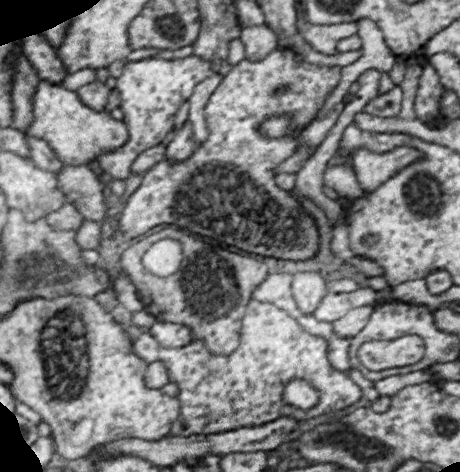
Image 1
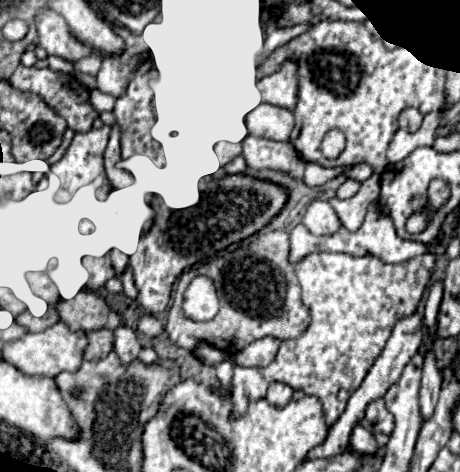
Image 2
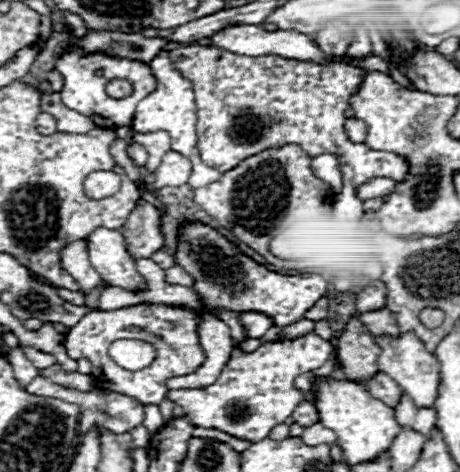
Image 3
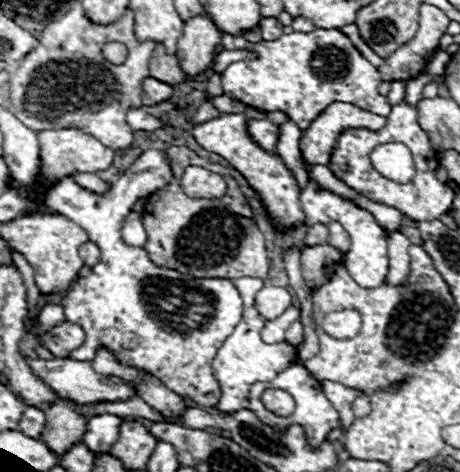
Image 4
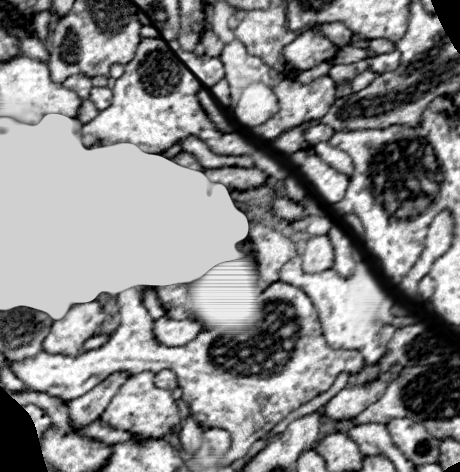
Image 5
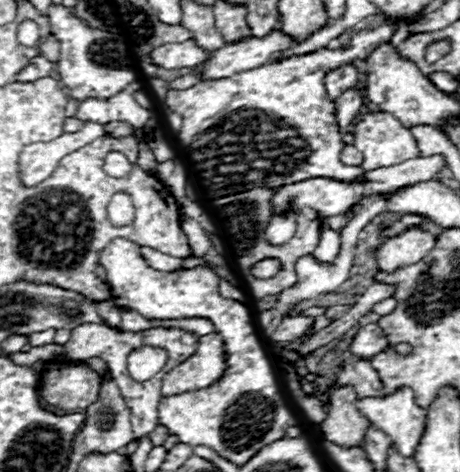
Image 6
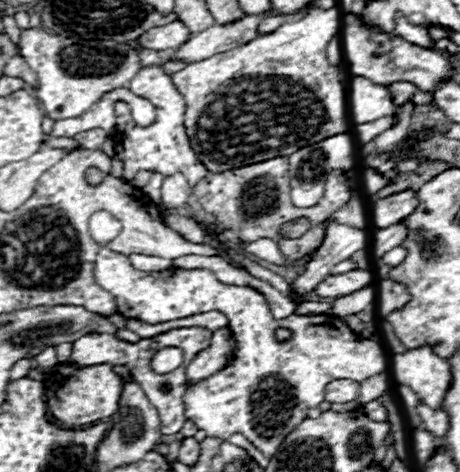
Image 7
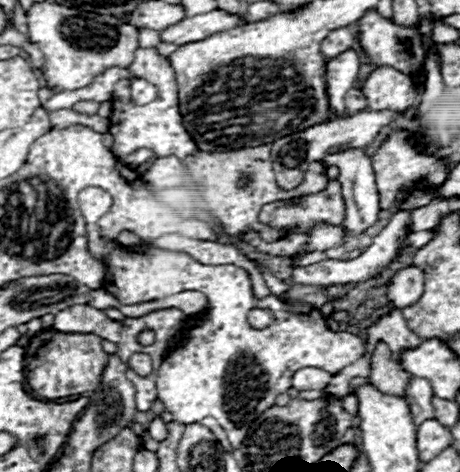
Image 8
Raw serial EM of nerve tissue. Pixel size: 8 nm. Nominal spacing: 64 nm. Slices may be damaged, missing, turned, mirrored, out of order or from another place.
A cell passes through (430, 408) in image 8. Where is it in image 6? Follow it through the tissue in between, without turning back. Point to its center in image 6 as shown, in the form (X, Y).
(376, 445)

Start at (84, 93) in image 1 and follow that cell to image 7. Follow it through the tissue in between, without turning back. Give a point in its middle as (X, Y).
(341, 392)

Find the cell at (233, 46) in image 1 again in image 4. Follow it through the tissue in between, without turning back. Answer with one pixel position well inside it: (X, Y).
(415, 86)

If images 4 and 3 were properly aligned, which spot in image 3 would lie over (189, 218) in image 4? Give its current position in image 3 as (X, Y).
(286, 206)

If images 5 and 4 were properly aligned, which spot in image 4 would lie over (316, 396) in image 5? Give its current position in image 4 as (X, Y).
(166, 384)

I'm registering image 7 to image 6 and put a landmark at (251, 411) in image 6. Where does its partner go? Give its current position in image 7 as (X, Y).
(274, 396)

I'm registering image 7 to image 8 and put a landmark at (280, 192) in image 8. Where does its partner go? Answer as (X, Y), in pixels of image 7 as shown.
(296, 207)

